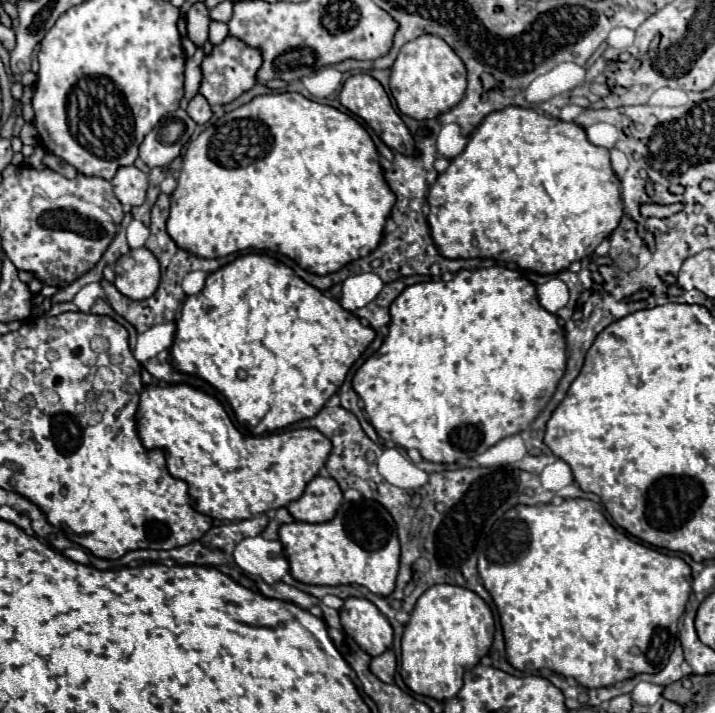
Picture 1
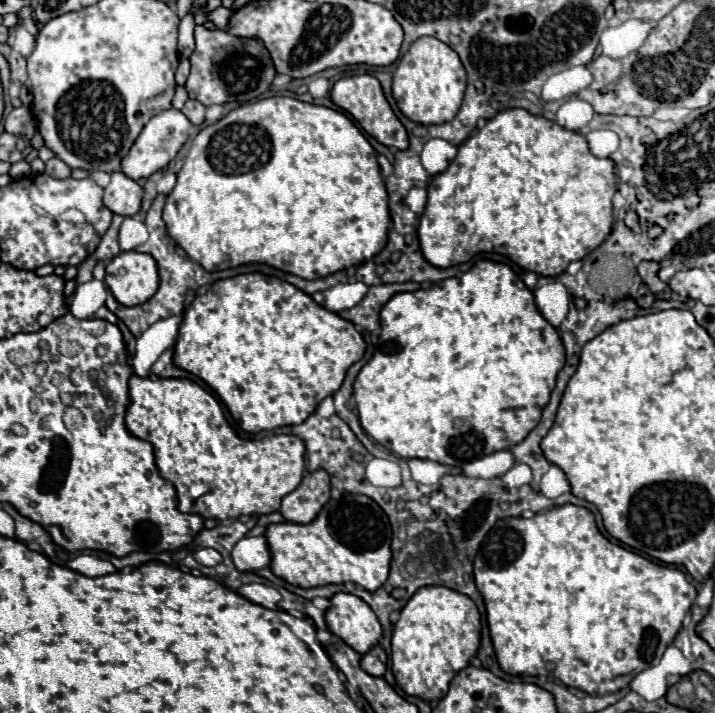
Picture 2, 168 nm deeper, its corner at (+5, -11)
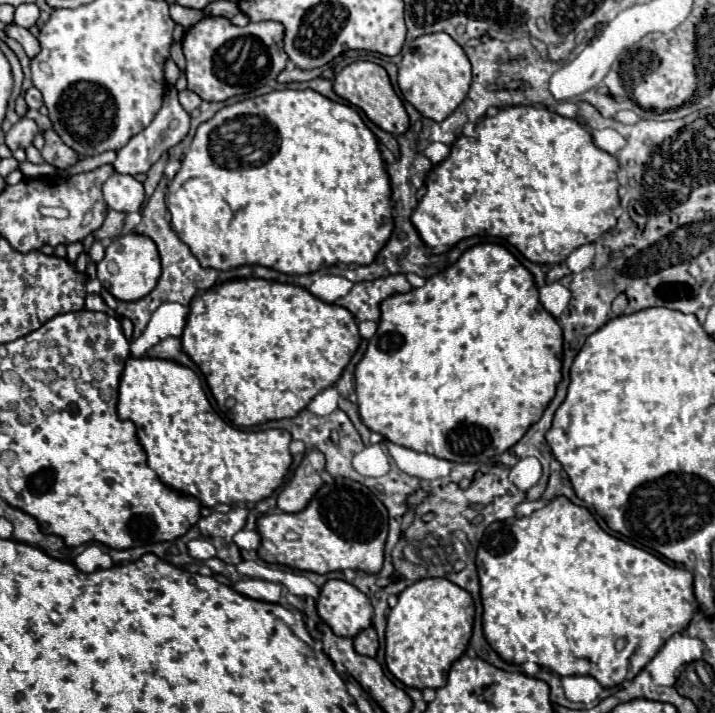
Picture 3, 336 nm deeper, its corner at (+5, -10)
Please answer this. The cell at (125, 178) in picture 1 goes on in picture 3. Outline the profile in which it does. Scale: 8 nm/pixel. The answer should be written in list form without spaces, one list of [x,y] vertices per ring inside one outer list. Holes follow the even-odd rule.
[[[113,173],[105,183],[103,183],[103,199],[109,205],[109,209],[115,211],[141,211],[143,205],[143,185],[133,179],[131,175],[121,175]]]

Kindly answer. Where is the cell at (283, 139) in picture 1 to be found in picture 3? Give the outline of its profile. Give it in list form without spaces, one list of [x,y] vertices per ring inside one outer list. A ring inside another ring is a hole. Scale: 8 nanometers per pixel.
[[[283,89],[283,91],[271,91],[267,95],[239,101],[233,105],[223,107],[213,119],[201,123],[197,127],[197,133],[193,137],[193,143],[187,151],[187,155],[181,161],[181,169],[175,175],[175,179],[167,187],[167,209],[171,213],[171,223],[179,239],[187,243],[191,253],[199,259],[199,263],[207,269],[217,271],[229,271],[241,265],[263,265],[277,269],[287,275],[305,275],[315,273],[323,267],[331,267],[337,263],[347,265],[369,265],[373,263],[375,255],[383,249],[387,239],[393,231],[393,215],[391,215],[391,185],[389,175],[385,171],[385,161],[379,151],[379,143],[375,135],[367,129],[361,115],[351,107],[343,103],[335,103],[311,89],[295,91],[295,89]]]

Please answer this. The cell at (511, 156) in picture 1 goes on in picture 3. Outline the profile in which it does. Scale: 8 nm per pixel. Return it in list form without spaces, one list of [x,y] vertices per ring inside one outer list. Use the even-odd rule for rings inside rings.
[[[519,105],[519,107],[503,107],[503,109],[497,111],[495,117],[485,117],[483,121],[479,121],[475,125],[475,135],[473,137],[463,137],[461,135],[451,145],[451,155],[445,161],[441,161],[439,165],[435,165],[431,169],[431,173],[429,173],[429,177],[425,181],[427,193],[423,195],[423,199],[417,205],[417,209],[413,211],[411,221],[413,221],[415,229],[419,231],[423,243],[435,255],[447,253],[461,239],[467,239],[467,237],[473,237],[473,235],[481,235],[481,237],[499,237],[499,239],[507,241],[525,259],[529,259],[533,263],[539,263],[539,265],[557,265],[557,263],[563,263],[577,247],[597,241],[603,233],[607,233],[611,227],[615,227],[617,213],[619,213],[619,195],[617,195],[619,181],[617,181],[617,169],[619,169],[617,159],[613,155],[601,151],[599,147],[595,147],[595,143],[591,139],[591,133],[579,121],[561,117],[561,115],[557,115],[557,113],[553,113],[553,111],[545,109],[545,107],[525,107],[525,105]]]

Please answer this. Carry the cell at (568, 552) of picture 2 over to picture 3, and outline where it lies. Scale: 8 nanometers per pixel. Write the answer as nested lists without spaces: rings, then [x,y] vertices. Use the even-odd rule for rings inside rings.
[[[557,497],[553,501],[549,501],[543,509],[533,511],[529,517],[517,517],[513,521],[497,521],[491,523],[485,529],[485,535],[479,543],[477,549],[477,571],[479,571],[479,581],[481,581],[481,599],[483,599],[483,631],[485,631],[485,639],[489,641],[489,645],[497,651],[497,655],[513,665],[523,665],[527,661],[537,663],[539,667],[545,667],[561,677],[567,675],[591,675],[599,681],[601,687],[615,687],[623,681],[629,681],[631,677],[635,677],[657,653],[657,649],[677,631],[683,631],[687,627],[687,623],[691,621],[693,613],[697,611],[697,599],[693,595],[693,575],[687,569],[681,567],[673,567],[667,565],[665,561],[657,559],[655,555],[637,549],[609,533],[605,533],[595,519],[591,517],[591,513],[585,507],[579,507],[575,503],[571,503],[567,497]],[[617,639],[625,639],[625,647],[623,651],[615,649],[615,641]]]

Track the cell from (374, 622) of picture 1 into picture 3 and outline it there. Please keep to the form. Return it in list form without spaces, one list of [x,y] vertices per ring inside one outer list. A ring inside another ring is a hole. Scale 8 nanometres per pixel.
[[[327,581],[317,599],[317,613],[339,637],[353,639],[363,627],[373,625],[371,601],[351,583]]]

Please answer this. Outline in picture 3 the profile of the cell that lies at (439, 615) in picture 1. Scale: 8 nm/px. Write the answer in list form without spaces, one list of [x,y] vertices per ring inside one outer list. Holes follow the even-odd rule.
[[[419,579],[399,593],[397,605],[387,617],[385,663],[387,669],[407,687],[439,689],[447,683],[451,663],[459,659],[473,633],[473,599],[449,579]]]

